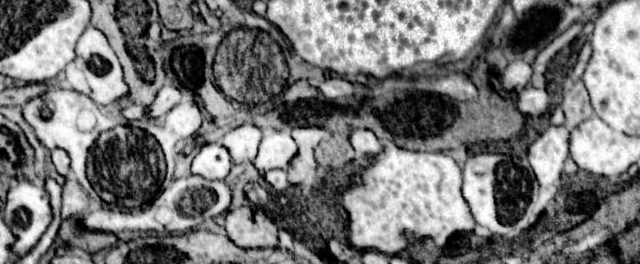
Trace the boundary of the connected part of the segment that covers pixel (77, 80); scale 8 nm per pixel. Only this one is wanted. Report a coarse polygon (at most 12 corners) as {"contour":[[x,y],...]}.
{"contour":[[91,24],[65,76],[99,106],[127,96],[121,64]]}

